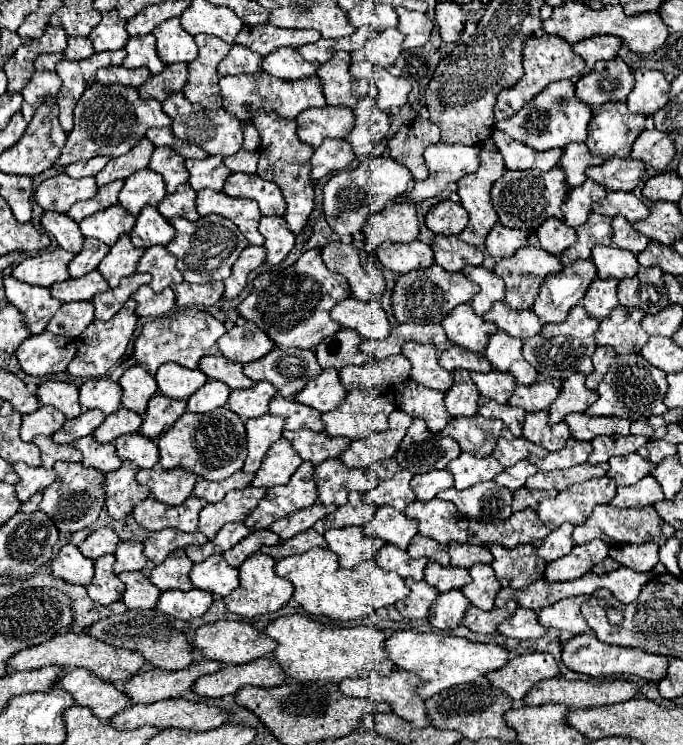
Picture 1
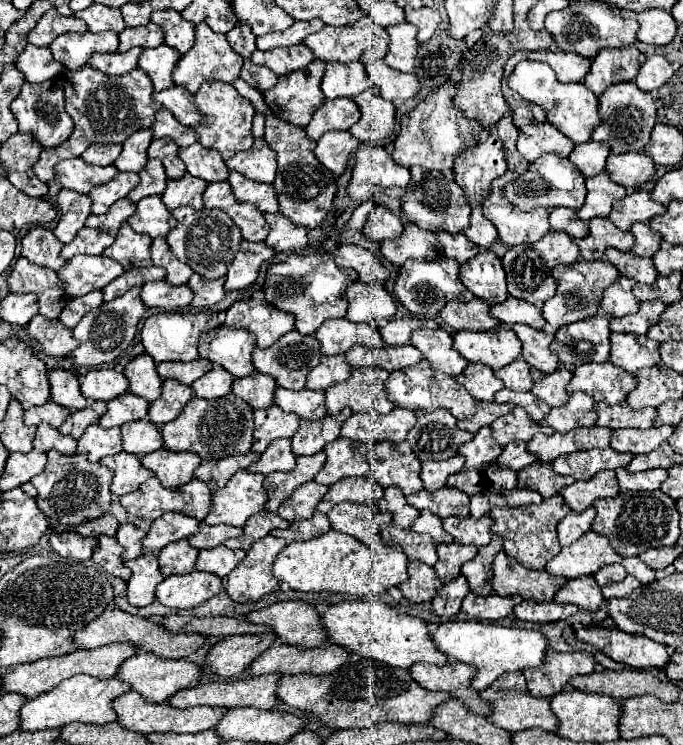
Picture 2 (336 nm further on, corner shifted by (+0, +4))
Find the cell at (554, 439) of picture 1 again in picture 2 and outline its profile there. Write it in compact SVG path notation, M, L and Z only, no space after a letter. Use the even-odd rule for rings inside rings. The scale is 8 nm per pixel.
M574 392L564 406L552 408L550 414L540 422L542 426L552 426L558 432L570 432L578 426L594 426L596 400L586 392Z

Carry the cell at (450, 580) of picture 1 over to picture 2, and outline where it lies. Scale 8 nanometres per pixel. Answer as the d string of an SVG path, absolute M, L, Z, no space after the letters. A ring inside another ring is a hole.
M450 542L450 544L438 544L438 562L434 566L440 582L450 582L460 574L460 566L476 556L478 548L474 544L460 544L460 542Z

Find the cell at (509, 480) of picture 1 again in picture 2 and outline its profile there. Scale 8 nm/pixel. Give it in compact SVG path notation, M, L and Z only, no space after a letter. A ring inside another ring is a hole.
M510 442L510 444L506 444L504 448L502 448L502 454L496 458L496 462L500 464L500 466L506 466L506 468L512 468L512 470L520 470L520 468L524 468L524 466L528 466L528 464L534 464L538 458L532 454L532 452L528 452L528 446L526 446L526 442Z

